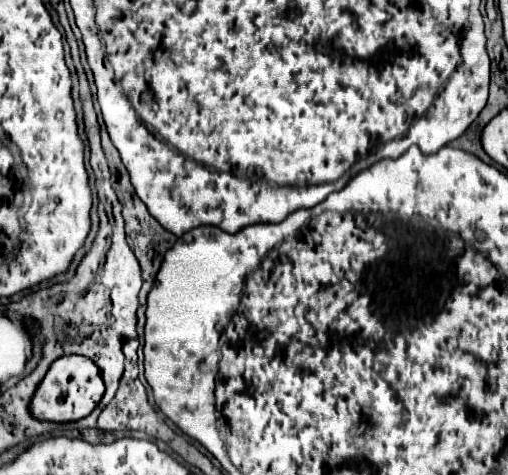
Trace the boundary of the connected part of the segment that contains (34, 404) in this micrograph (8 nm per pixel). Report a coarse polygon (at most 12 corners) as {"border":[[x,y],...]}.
{"border":[[91,359],[51,365],[31,413],[57,423],[87,417],[103,397]]}

